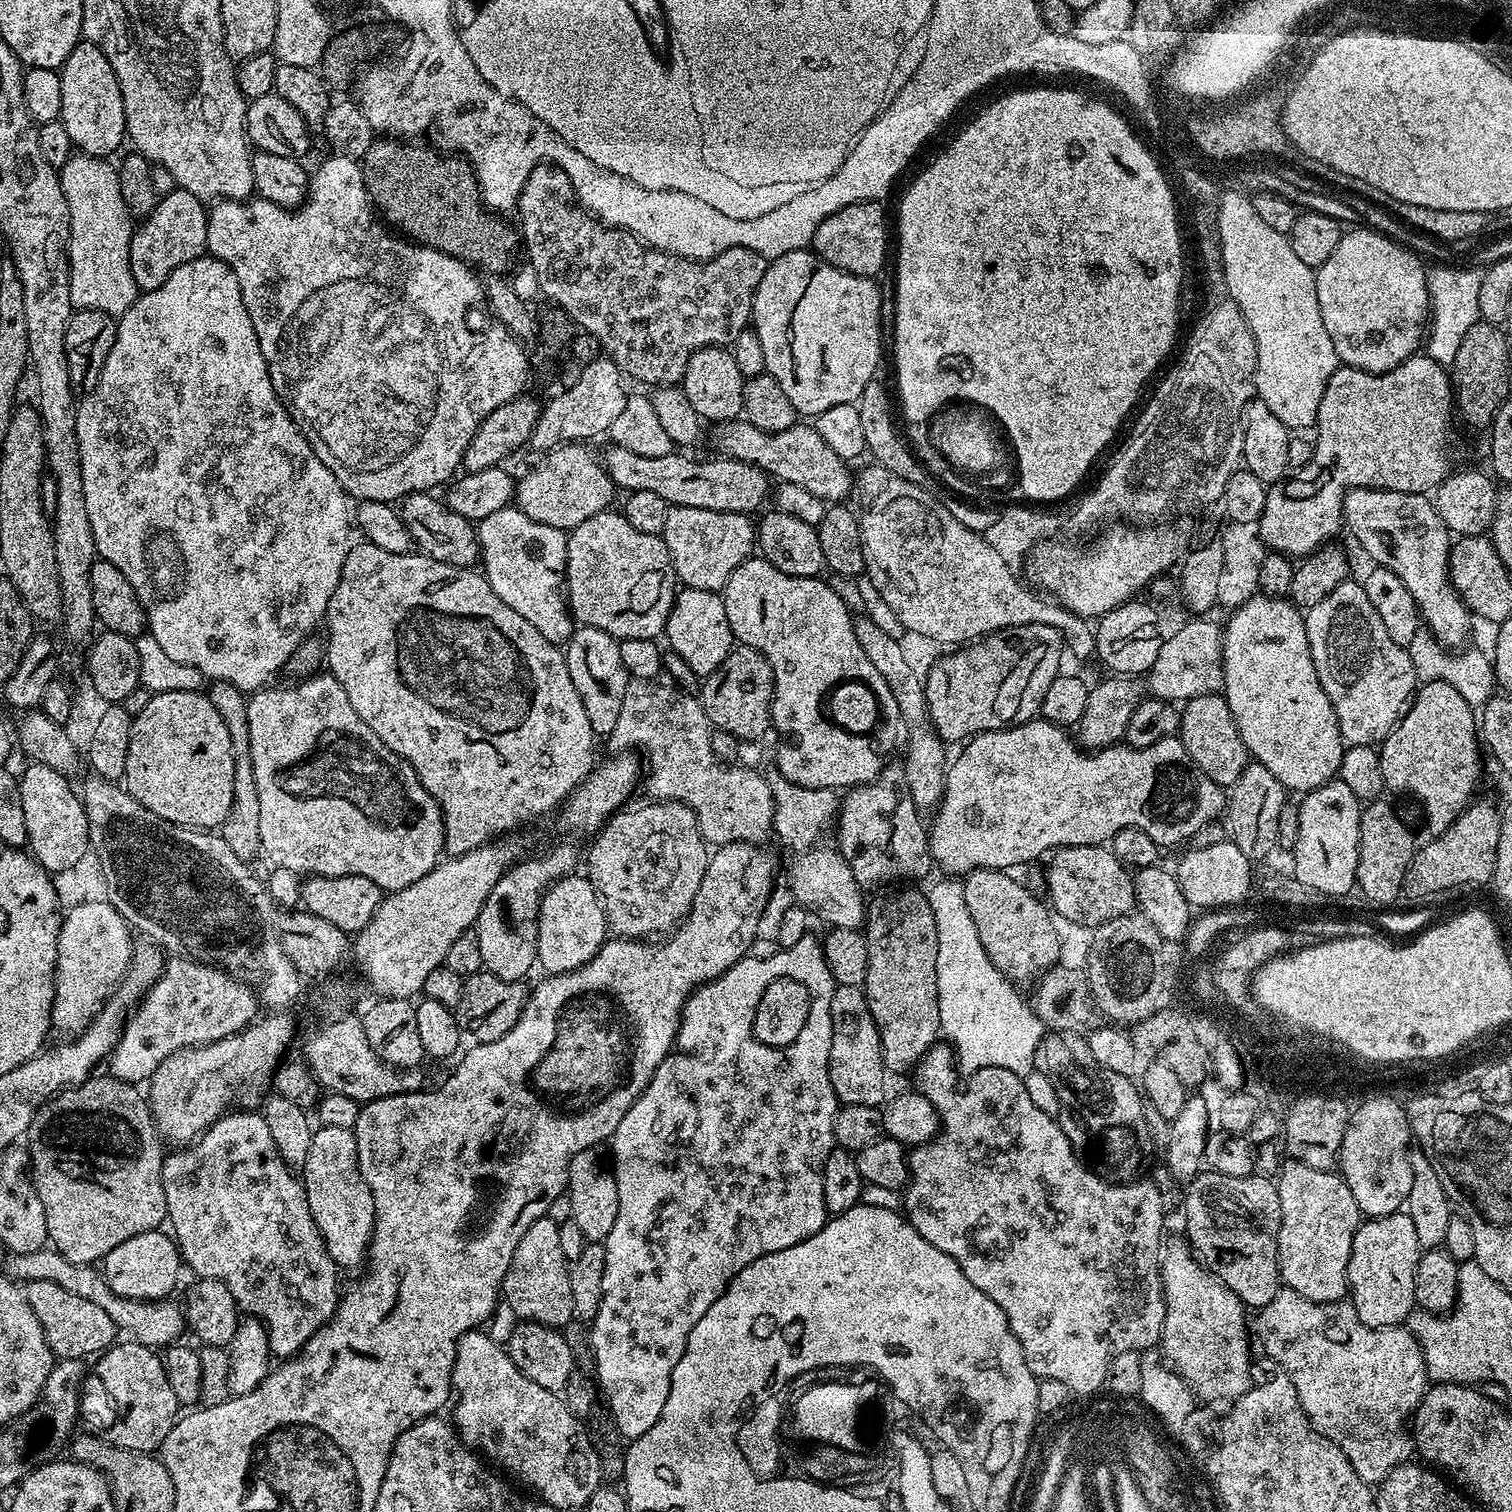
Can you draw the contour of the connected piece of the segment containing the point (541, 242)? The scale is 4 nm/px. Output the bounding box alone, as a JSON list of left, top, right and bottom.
[514,163,770,386]

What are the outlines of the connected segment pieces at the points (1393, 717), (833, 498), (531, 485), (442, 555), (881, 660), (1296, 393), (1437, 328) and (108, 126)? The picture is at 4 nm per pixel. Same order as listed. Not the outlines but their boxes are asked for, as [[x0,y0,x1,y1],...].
[[1304,578,1418,746],[712,418,854,502],[515,442,618,530],[399,492,480,568],[852,615,950,814],[1218,189,1340,429],[1426,268,1482,366],[59,44,126,157]]

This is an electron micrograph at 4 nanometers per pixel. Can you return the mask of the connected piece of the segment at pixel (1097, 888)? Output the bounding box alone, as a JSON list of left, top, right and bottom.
[1047,844,1136,930]

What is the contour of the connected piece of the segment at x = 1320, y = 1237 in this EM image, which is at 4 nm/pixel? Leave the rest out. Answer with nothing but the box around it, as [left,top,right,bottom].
[1276,1162,1362,1304]

